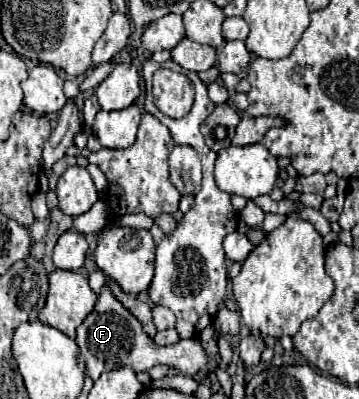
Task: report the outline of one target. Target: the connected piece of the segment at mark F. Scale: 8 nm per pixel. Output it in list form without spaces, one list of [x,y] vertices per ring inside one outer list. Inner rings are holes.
[[[104,284],[102,292],[98,294],[98,302],[94,310],[78,326],[76,344],[80,346],[80,354],[86,362],[86,374],[92,380],[96,380],[102,370],[116,370],[122,366],[130,366],[134,368],[134,372],[148,372],[156,364],[166,364],[186,376],[194,376],[206,366],[206,354],[194,338],[180,340],[174,346],[158,346],[144,332],[142,324],[116,300],[116,296],[112,296],[112,290],[108,288],[108,284]]]

